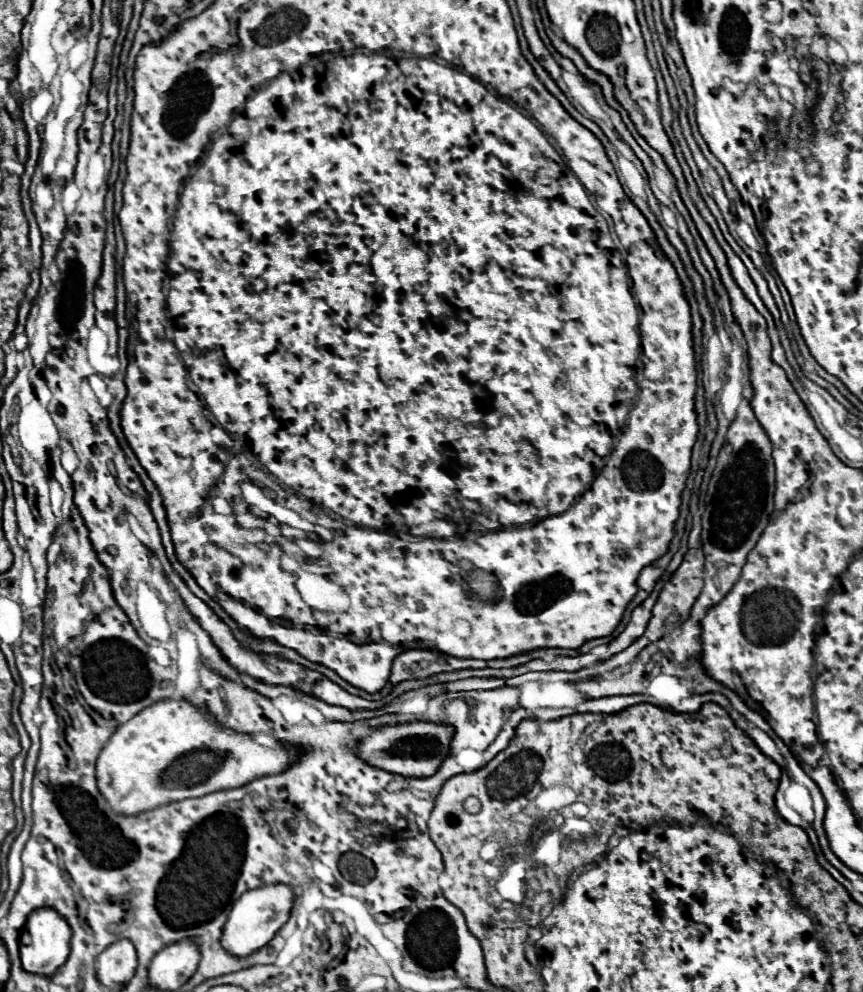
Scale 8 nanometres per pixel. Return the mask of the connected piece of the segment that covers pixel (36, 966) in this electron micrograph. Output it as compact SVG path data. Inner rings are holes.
M38 908L30 912L20 934L22 968L26 972L36 972L36 974L54 974L56 968L60 968L70 954L70 938L72 938L70 924L54 908Z

